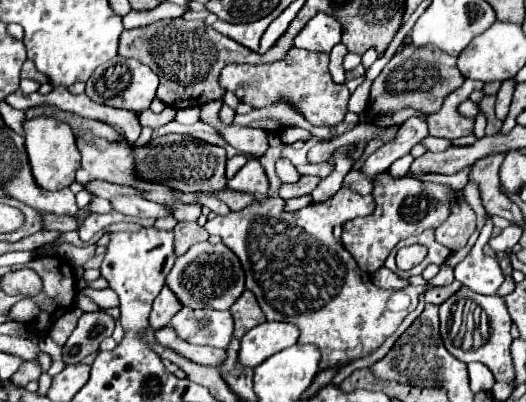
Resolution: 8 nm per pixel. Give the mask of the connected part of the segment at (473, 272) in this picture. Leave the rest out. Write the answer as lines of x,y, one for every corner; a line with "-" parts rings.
486,214
486,223
480,232
476,244
468,252
468,256
454,268
454,276
466,288
476,294
496,294
500,284
504,282
502,270
498,262
484,254
483,248
493,232
492,217

